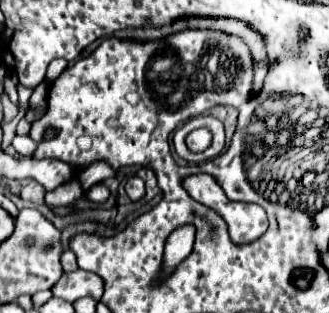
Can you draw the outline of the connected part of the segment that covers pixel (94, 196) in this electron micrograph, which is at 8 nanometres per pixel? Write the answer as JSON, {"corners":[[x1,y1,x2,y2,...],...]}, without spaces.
{"corners":[[95,184,89,188,89,192,85,194,89,202,97,202,97,204,103,204,107,198,109,198,109,188,105,184]]}

